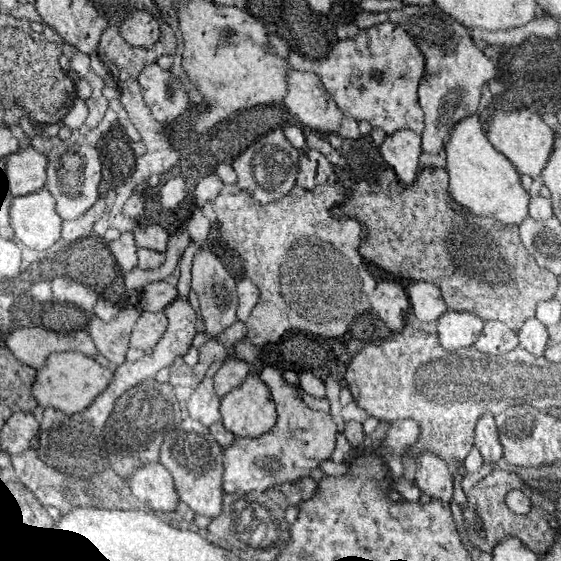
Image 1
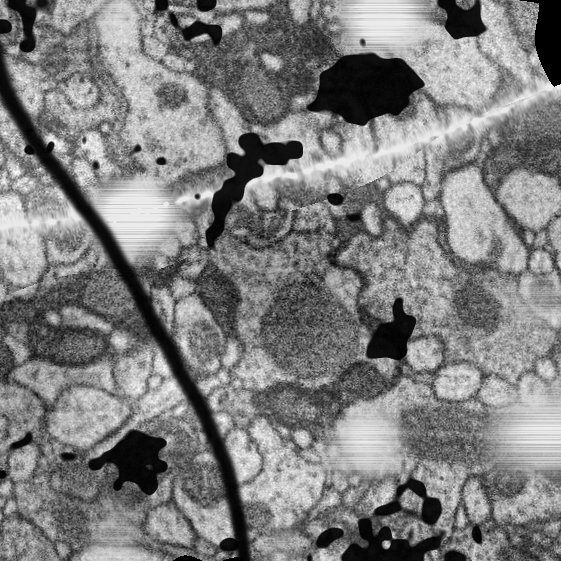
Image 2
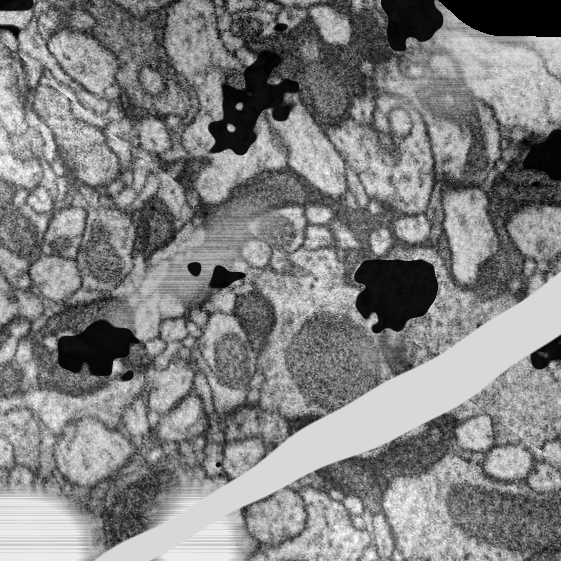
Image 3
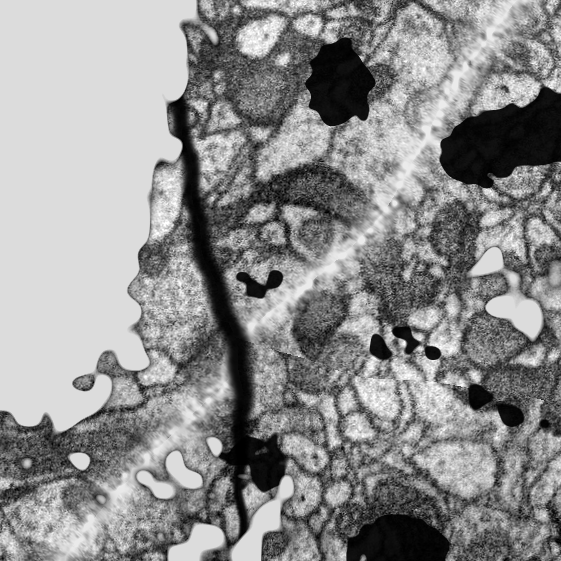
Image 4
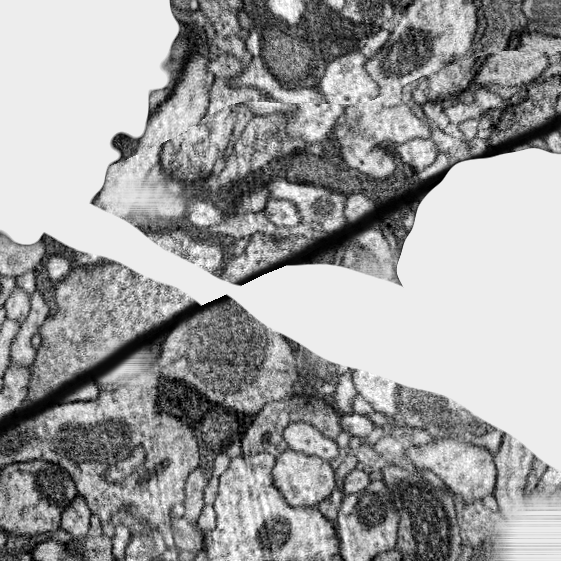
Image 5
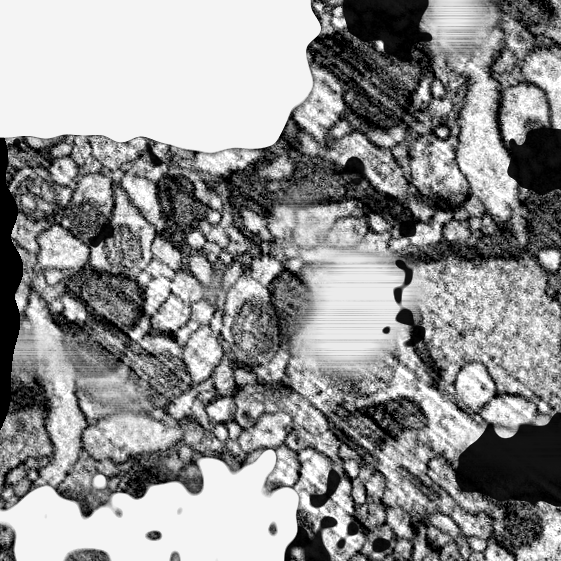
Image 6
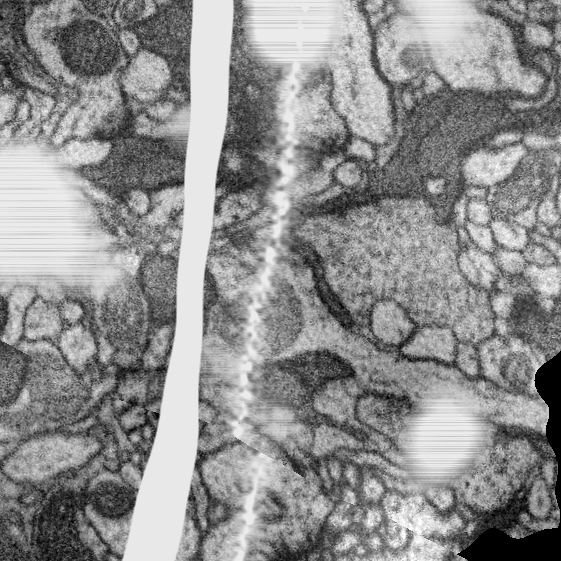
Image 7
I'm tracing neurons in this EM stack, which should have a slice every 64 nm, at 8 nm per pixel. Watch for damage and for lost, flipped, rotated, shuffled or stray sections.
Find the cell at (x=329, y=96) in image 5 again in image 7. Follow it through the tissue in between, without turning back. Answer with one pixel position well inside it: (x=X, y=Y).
(x=148, y=77)

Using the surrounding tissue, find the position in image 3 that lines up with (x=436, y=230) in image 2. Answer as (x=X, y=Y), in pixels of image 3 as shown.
(x=439, y=257)

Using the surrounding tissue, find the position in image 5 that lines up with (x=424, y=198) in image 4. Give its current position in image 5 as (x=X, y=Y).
(x=432, y=165)

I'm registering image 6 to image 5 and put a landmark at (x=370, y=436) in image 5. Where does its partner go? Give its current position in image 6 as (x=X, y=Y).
(x=204, y=419)

